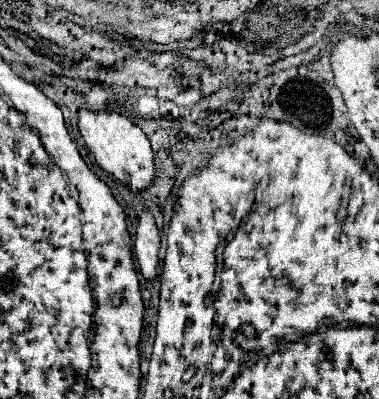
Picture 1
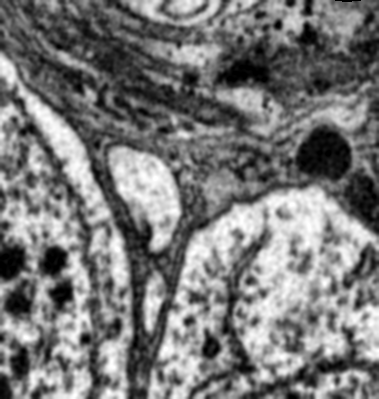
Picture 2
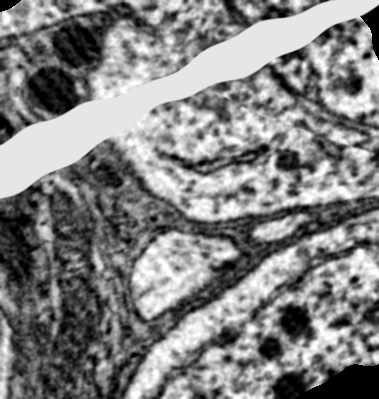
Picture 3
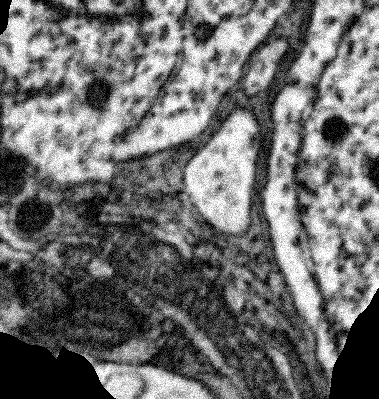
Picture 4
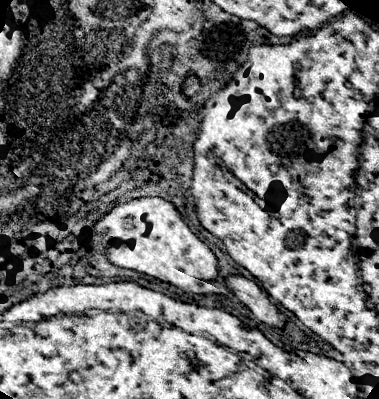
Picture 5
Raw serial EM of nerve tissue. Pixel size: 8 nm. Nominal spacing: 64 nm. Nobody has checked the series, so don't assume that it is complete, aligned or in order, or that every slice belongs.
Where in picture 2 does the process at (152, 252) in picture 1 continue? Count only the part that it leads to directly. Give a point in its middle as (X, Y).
(154, 296)

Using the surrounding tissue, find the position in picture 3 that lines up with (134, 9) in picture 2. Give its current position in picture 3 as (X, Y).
(5, 367)

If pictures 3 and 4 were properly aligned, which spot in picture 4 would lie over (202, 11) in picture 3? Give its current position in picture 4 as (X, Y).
(82, 40)

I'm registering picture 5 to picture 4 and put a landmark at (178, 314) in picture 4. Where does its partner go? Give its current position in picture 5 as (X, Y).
(26, 162)

